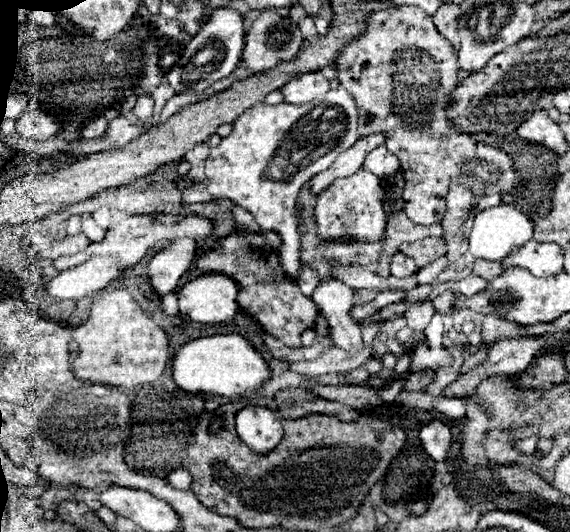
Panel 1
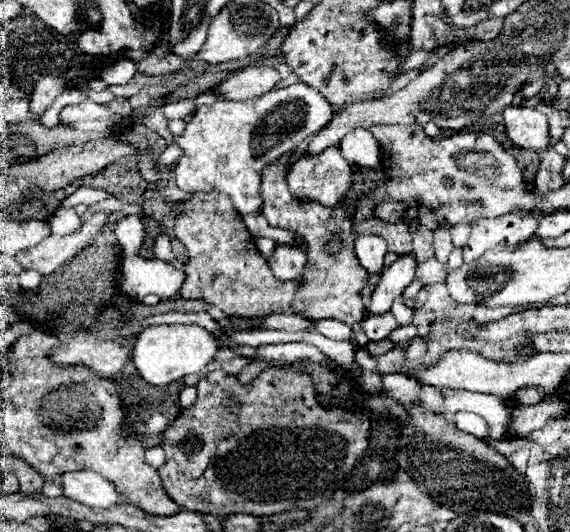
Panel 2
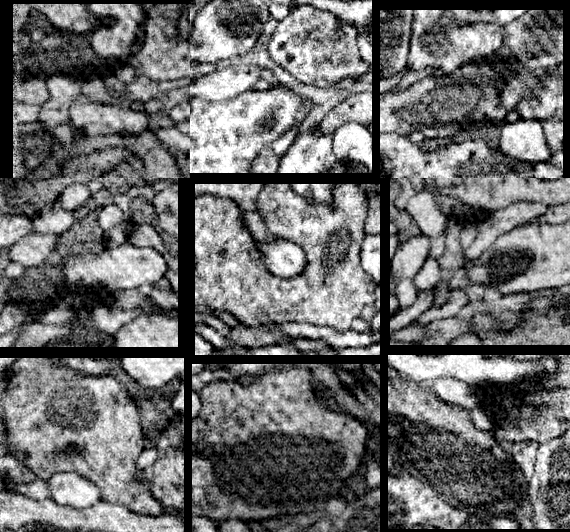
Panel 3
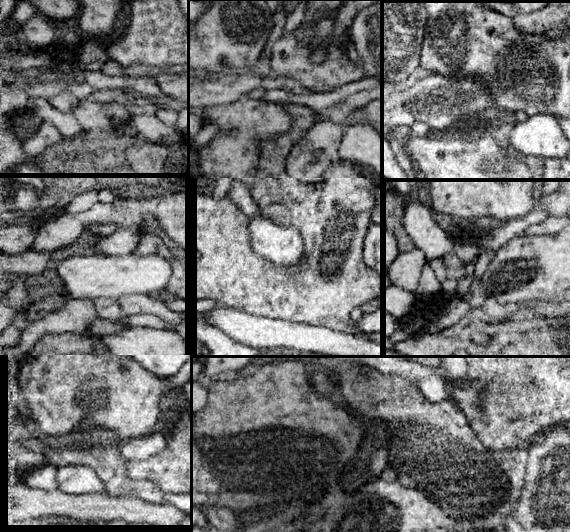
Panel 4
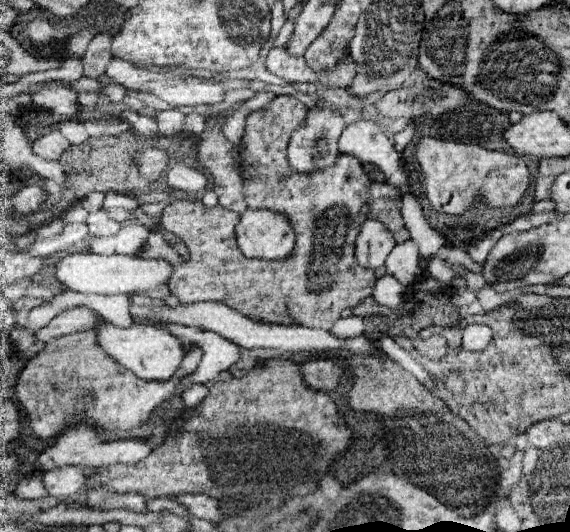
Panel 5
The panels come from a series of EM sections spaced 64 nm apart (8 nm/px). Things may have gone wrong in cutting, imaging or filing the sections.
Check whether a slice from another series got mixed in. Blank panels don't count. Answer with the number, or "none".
none

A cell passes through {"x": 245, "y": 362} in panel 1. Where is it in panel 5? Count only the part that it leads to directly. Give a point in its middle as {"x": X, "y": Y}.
{"x": 151, "y": 352}

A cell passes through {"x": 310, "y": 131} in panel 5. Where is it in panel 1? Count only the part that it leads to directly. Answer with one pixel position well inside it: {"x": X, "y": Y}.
{"x": 354, "y": 206}

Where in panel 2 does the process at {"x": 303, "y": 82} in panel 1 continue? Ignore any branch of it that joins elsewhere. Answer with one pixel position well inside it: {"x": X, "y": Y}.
{"x": 248, "y": 83}

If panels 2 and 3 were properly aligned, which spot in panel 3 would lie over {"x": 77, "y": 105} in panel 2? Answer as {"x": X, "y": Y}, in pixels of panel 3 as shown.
{"x": 89, "y": 109}

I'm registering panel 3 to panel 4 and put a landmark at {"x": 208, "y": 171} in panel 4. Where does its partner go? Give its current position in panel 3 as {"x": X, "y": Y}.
{"x": 199, "y": 165}

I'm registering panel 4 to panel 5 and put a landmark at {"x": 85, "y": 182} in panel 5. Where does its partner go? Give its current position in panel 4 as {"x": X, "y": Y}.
{"x": 79, "y": 182}

